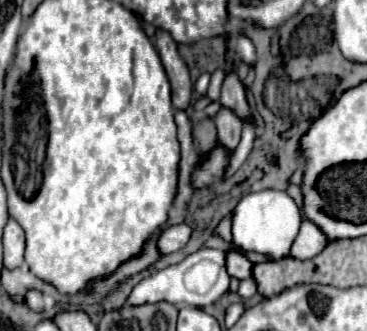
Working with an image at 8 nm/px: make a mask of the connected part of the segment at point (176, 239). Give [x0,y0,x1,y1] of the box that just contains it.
[157,224,191,254]

